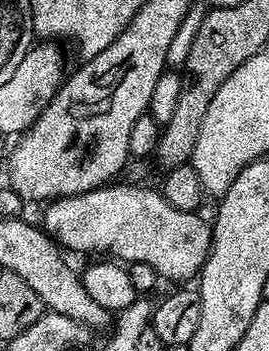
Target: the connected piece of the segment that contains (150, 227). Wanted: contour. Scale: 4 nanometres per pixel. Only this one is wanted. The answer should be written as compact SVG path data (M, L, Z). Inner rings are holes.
M108 183L93 191L85 191L81 195L56 197L46 202L43 213L42 228L64 250L76 249L79 253L95 253L110 255L123 263L136 261L149 263L153 271L157 271L160 278L167 277L171 283L187 283L203 268L205 259L211 253L211 225L199 218L198 212L186 213L177 211L173 203L163 198L158 188L150 189L147 185L119 185Z

